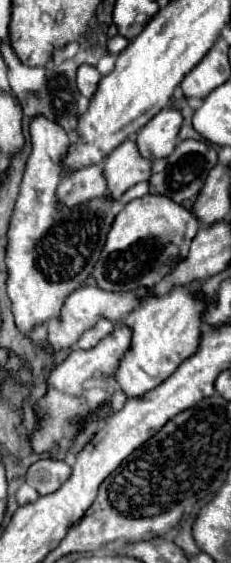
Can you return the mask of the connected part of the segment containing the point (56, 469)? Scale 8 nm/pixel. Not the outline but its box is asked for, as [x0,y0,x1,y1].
[26,459,72,495]

